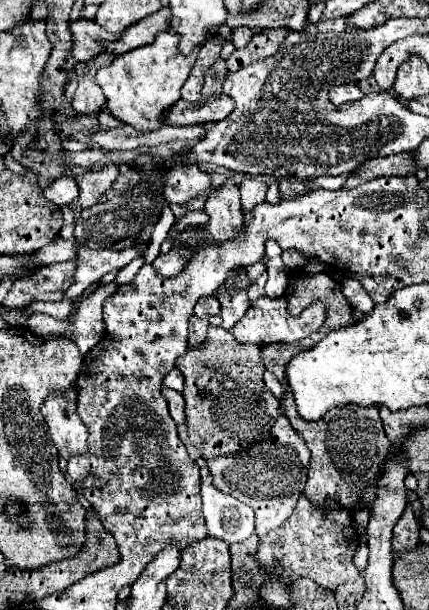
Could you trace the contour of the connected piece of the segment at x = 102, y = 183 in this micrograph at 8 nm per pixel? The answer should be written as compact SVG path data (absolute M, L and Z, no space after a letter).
M109 164L109 166L97 170L93 174L85 172L85 174L79 174L79 178L75 178L79 184L79 190L81 190L77 204L71 208L75 214L75 220L81 216L81 212L85 208L95 206L101 200L101 196L111 188L111 182L117 176L119 176L119 168L115 164Z

